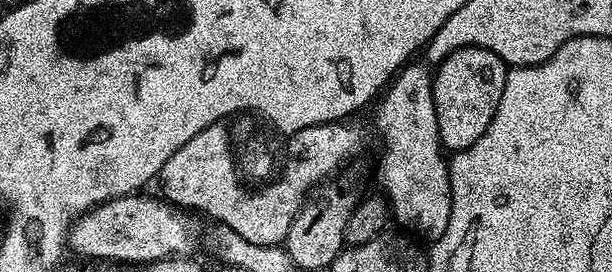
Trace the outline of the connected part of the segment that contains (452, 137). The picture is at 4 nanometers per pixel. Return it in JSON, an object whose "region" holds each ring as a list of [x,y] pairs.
{"region":[[[463,47],[449,53],[445,60],[436,66],[431,77],[431,113],[437,123],[437,133],[441,136],[441,144],[446,150],[456,151],[471,147],[487,131],[491,119],[497,114],[499,99],[503,99],[505,61],[489,49],[483,47]]]}

